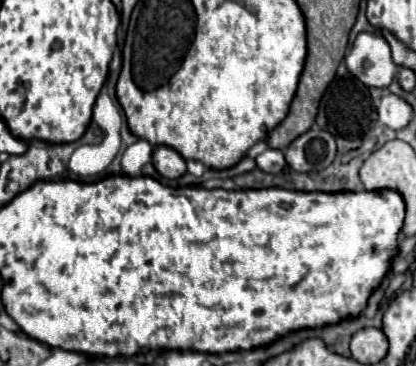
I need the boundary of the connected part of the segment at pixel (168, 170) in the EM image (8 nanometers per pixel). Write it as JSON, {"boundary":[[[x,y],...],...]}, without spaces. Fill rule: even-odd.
{"boundary":[[[159,145],[153,151],[153,165],[167,179],[179,179],[187,171],[185,169],[185,159],[177,151],[173,151],[165,145]]]}

